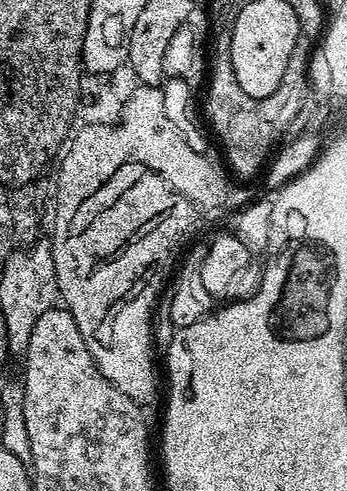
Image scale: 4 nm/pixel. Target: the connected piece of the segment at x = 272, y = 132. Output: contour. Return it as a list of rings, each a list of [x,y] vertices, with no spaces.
[[[228,23],[216,25],[215,31],[211,36],[211,63],[207,69],[207,85],[209,89],[205,92],[205,114],[203,116],[209,119],[209,124],[213,127],[213,132],[217,135],[217,140],[221,143],[221,148],[225,151],[225,156],[229,159],[229,164],[233,167],[233,172],[243,179],[249,180],[257,171],[266,167],[267,161],[274,155],[275,149],[282,143],[283,138],[277,134],[277,104],[269,97],[265,100],[251,98],[251,94],[246,94],[243,86],[239,86],[239,78],[235,78],[235,70],[231,66],[231,34],[232,27]]]

